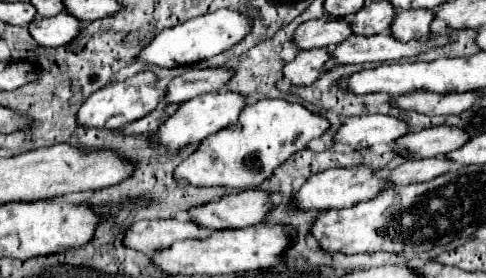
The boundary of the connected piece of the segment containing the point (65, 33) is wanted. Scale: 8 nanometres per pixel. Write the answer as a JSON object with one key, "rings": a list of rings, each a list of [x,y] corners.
{"rings":[[[68,13],[48,17],[48,19],[36,17],[28,27],[34,41],[42,47],[68,45],[78,35],[78,29],[80,29],[80,21]]]}

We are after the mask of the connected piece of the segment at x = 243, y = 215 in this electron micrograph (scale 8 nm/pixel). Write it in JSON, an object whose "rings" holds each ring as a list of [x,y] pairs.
{"rings":[[[260,189],[238,191],[190,209],[190,219],[208,231],[252,227],[262,223],[264,215],[270,211],[270,207],[266,207],[268,197],[270,195]]]}

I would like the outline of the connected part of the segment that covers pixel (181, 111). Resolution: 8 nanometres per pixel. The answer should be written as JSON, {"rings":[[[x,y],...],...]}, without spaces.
{"rings":[[[216,91],[216,93],[200,95],[198,99],[192,99],[190,103],[182,103],[176,109],[176,113],[160,125],[156,135],[152,135],[152,143],[168,147],[172,151],[182,149],[182,147],[192,145],[192,143],[200,143],[208,135],[214,135],[216,131],[234,123],[234,119],[238,119],[244,105],[246,105],[246,99],[242,99],[242,95],[232,93],[232,91]]]}

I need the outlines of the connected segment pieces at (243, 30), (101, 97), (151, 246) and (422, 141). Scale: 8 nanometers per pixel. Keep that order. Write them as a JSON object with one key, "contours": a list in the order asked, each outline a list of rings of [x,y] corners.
{"contours":[[[[218,9],[214,13],[206,13],[202,17],[194,17],[182,25],[176,25],[172,29],[160,31],[154,41],[150,41],[138,55],[136,59],[142,61],[144,65],[156,65],[156,67],[166,67],[172,69],[176,65],[192,65],[204,59],[210,59],[238,41],[244,39],[244,35],[250,31],[252,21],[248,15],[232,11],[232,9]]],[[[142,71],[126,81],[120,83],[112,83],[106,85],[102,89],[98,89],[96,93],[92,93],[84,105],[78,109],[76,119],[80,127],[88,127],[88,129],[120,129],[136,119],[142,119],[144,115],[148,115],[152,109],[156,109],[156,105],[164,99],[164,91],[154,89],[154,79],[150,79],[150,71]]],[[[158,219],[158,221],[138,221],[134,223],[124,241],[126,247],[152,255],[154,249],[170,247],[174,241],[194,239],[200,237],[200,229],[192,221],[178,221],[178,219]]],[[[430,127],[422,131],[410,131],[394,141],[392,149],[402,157],[426,159],[426,157],[440,157],[468,141],[468,135],[456,127]]]]}

